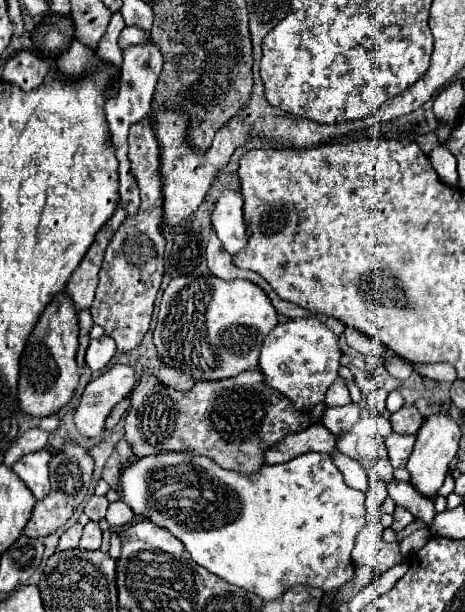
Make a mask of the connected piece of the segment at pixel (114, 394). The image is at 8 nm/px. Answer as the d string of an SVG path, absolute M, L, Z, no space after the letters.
M113 365L97 375L83 391L75 409L75 427L87 439L97 439L105 427L111 409L135 387L135 369L129 365Z

